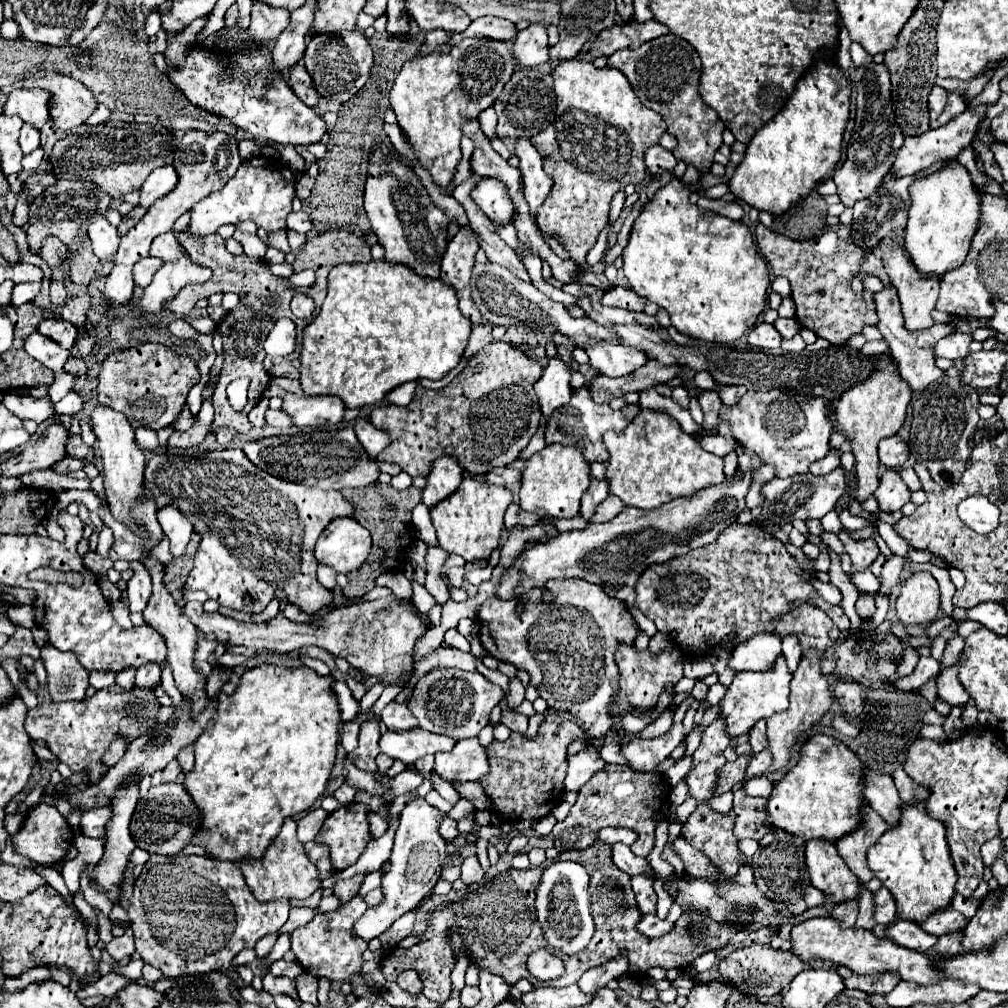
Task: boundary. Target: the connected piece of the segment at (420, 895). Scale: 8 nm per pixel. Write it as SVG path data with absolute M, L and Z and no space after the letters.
M423 798L413 800L403 808L401 824L395 834L395 846L393 846L391 858L389 858L391 868L385 872L385 876L381 880L383 900L379 906L367 908L365 914L355 922L353 934L357 938L371 942L379 934L383 934L397 918L415 910L417 904L425 898L425 894L429 894L435 888L435 884L441 876L437 872L441 872L445 856L447 856L445 840L439 834L441 820L443 820L443 814L439 810L435 810L433 806L429 806Z

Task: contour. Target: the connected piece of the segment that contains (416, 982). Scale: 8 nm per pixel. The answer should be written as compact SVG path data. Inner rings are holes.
M405 970L405 972L401 972L401 974L397 976L397 984L399 984L403 990L407 990L409 994L419 994L421 988L423 988L423 984L421 984L421 980L419 980L419 974L417 974L415 970Z

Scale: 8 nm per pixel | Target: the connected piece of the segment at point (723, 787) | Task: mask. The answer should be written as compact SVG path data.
M739 756L735 762L727 762L727 764L721 768L719 784L717 784L715 792L717 792L717 794L729 792L729 790L745 776L745 768L747 768L747 756Z

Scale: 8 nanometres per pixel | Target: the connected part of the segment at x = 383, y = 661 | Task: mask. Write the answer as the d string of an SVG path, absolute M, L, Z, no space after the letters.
M395 596L379 598L373 602L353 604L343 610L333 610L331 614L319 618L313 624L295 624L289 622L283 612L279 612L275 618L251 624L251 622L237 622L233 618L221 616L219 612L207 614L203 610L203 604L199 602L187 602L185 604L185 616L205 634L213 632L219 642L225 642L229 646L247 646L253 650L267 650L267 652L291 652L303 646L319 646L331 652L333 656L345 658L351 666L359 668L367 676L379 678L383 686L403 682L401 688L409 686L411 674L413 674L413 648L415 642L425 634L425 628L419 618L413 614L413 604L403 604Z

